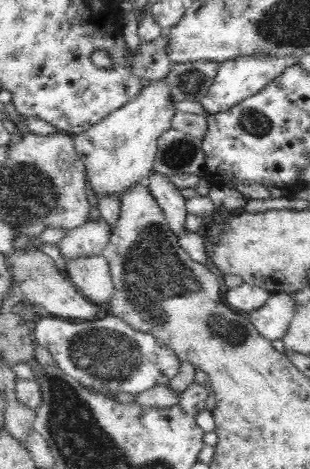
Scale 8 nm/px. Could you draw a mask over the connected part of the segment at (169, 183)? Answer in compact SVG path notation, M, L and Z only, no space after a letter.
M156 169L148 175L147 189L153 199L163 210L166 221L174 234L184 228L188 199L184 198L182 189L170 179L170 175Z

